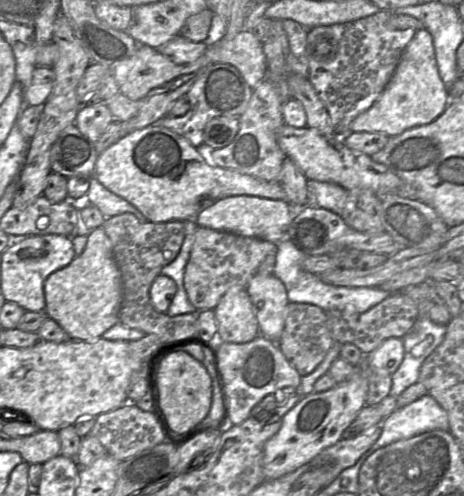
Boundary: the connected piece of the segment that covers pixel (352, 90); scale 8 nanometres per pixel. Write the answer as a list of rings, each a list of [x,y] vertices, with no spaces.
[[[392,11],[379,12],[355,21],[317,26],[307,32],[308,79],[324,103],[334,131],[339,138],[350,130],[350,124],[378,99],[393,76],[401,55],[416,30],[394,29]]]

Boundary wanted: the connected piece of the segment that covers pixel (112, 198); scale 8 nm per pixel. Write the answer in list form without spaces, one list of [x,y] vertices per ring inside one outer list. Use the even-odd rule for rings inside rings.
[[[91,177],[85,202],[96,206],[105,218],[111,218],[123,213],[135,215],[140,222],[147,218],[131,203],[105,188],[96,177]]]

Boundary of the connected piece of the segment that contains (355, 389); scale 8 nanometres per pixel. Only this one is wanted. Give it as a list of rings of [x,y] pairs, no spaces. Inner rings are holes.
[[[355,367],[353,376],[323,392],[302,396],[283,417],[280,430],[264,446],[263,472],[266,480],[274,480],[314,459],[322,450],[342,439],[345,429],[366,406],[368,380]]]

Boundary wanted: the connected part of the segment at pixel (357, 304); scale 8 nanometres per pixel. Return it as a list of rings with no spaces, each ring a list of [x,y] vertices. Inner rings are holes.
[[[284,238],[277,243],[275,256],[276,265],[273,275],[284,283],[288,300],[291,303],[314,304],[324,311],[339,309],[349,313],[364,313],[392,294],[379,286],[345,287],[325,283],[319,275],[308,272],[303,268],[303,262],[307,255],[300,251],[288,238]]]

